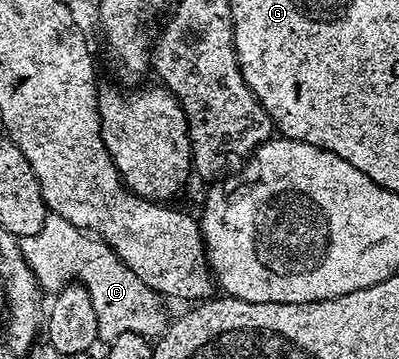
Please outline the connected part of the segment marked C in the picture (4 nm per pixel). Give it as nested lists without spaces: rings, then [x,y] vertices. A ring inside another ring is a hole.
[[[54,215],[45,219],[45,227],[37,235],[22,238],[23,258],[33,276],[39,280],[40,290],[54,295],[66,285],[78,283],[89,291],[93,311],[97,311],[99,341],[110,343],[117,335],[140,333],[148,339],[162,337],[169,324],[159,294],[145,287],[130,267],[98,237],[78,229],[73,223]]]

